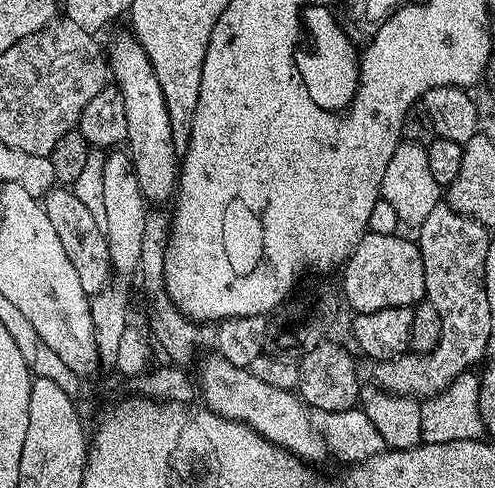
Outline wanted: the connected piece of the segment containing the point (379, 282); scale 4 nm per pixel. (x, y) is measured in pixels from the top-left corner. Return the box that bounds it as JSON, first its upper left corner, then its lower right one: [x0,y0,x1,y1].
[341,234,427,313]

